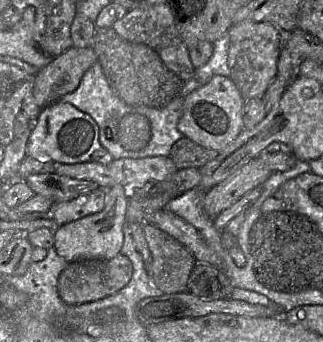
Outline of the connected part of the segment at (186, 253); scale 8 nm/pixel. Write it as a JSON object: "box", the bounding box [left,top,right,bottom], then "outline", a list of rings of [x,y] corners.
{"box":[143,224,196,294],"outline":[[[144,224],[143,231],[152,256],[147,273],[154,285],[164,294],[186,292],[196,262],[192,253],[154,225]]]}

